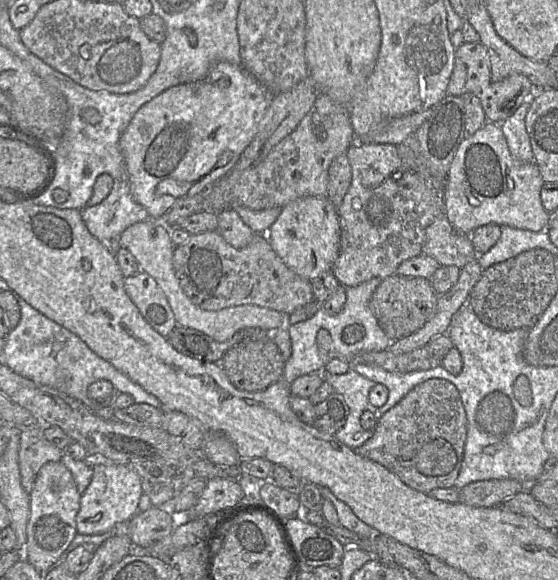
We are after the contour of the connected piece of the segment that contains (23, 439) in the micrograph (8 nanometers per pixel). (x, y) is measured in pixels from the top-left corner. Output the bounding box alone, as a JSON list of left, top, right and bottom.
[18,425,63,493]

